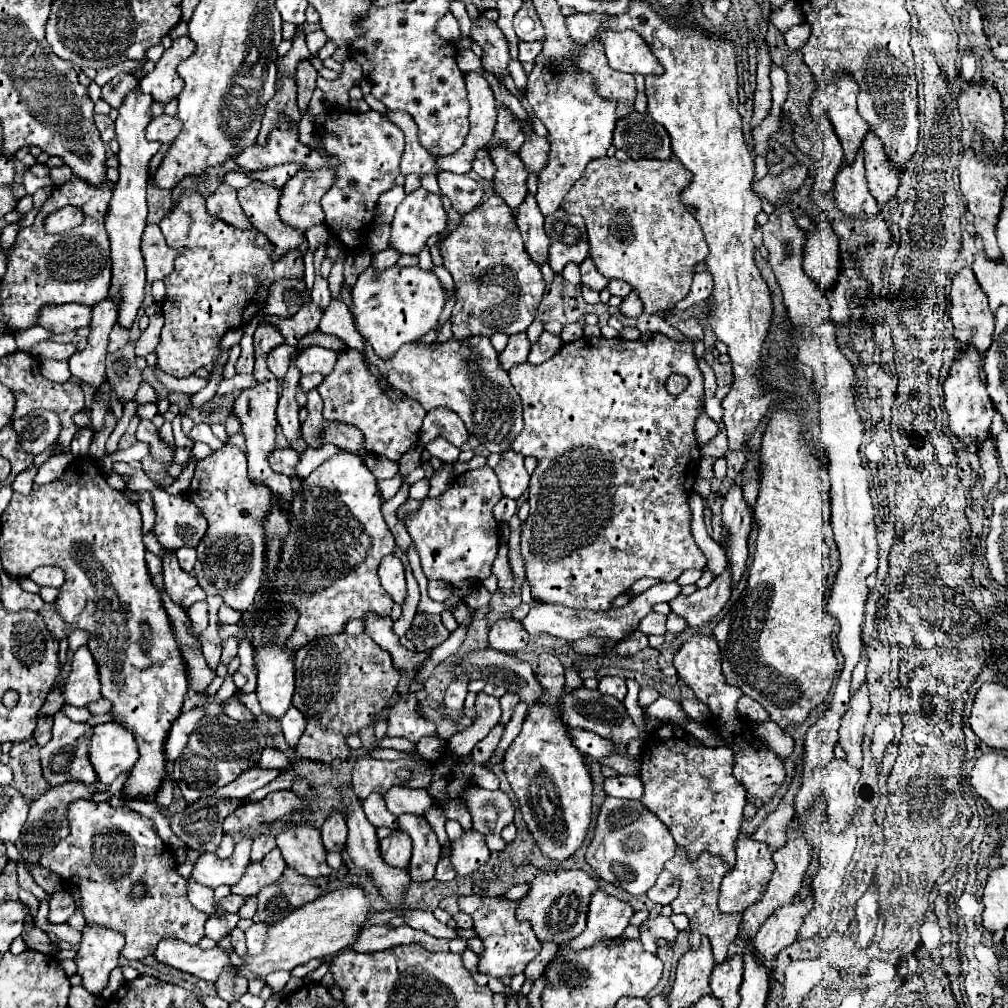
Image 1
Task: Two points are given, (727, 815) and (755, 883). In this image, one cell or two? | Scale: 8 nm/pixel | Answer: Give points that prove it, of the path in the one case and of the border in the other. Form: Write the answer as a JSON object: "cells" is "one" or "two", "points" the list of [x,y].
{"cells":"two","points":[[730,870],[735,868],[735,843],[739,836]]}

